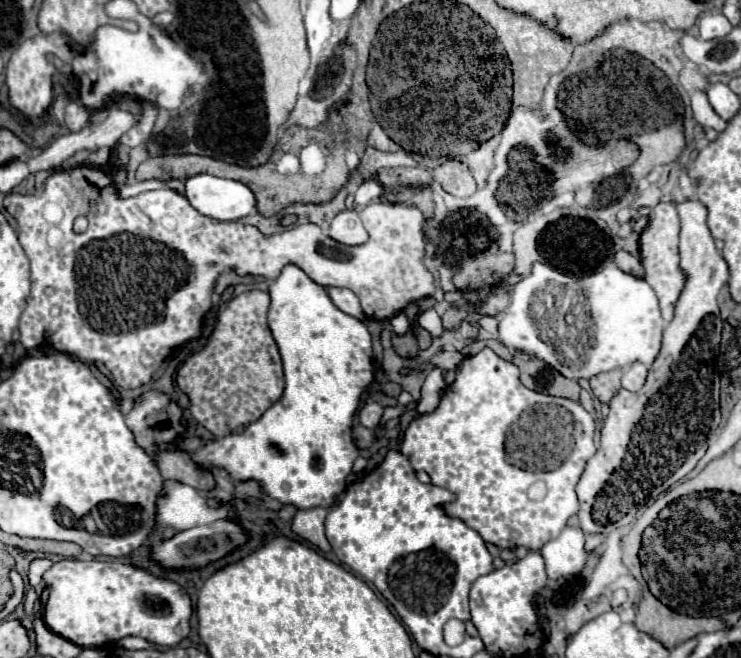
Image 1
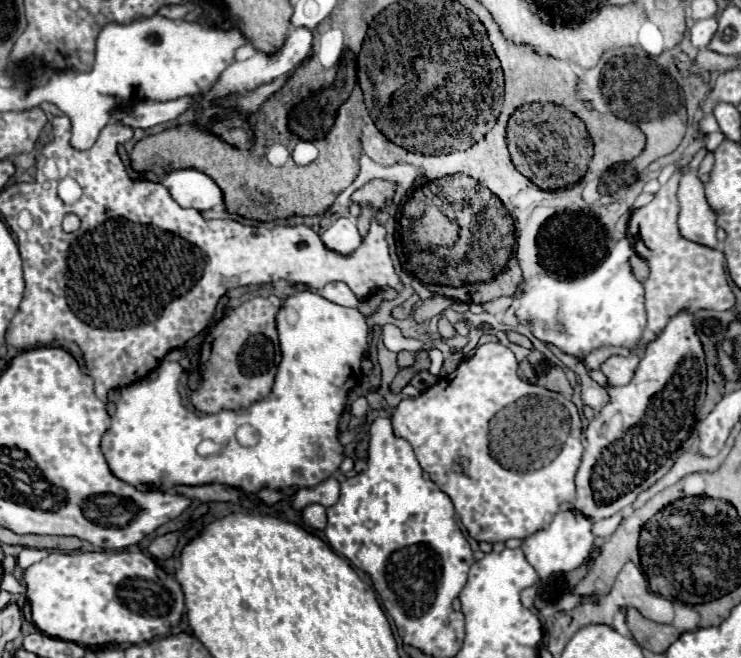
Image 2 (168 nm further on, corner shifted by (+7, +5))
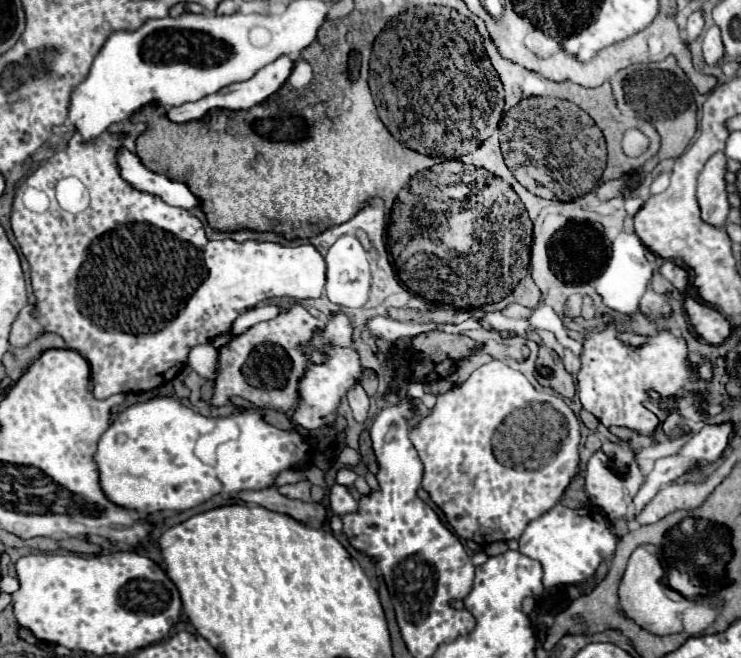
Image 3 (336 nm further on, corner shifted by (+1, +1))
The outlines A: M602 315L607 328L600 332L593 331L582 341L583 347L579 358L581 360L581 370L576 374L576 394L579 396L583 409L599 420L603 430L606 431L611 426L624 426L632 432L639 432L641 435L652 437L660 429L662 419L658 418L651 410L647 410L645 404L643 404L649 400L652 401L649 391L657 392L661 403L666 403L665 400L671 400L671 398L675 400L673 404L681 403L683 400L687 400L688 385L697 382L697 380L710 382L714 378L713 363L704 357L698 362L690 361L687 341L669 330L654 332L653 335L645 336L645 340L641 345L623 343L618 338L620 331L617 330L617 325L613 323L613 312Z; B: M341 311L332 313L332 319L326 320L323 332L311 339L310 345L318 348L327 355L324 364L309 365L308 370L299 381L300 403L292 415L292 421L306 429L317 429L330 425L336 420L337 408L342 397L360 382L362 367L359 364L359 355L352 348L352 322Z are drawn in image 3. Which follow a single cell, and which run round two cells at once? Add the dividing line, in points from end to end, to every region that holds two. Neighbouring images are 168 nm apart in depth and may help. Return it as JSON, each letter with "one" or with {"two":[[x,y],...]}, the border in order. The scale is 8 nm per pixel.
{"A":"one","B":"one"}

